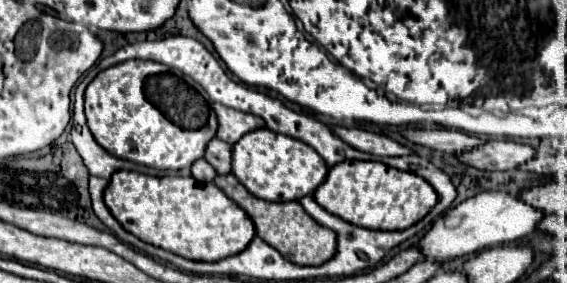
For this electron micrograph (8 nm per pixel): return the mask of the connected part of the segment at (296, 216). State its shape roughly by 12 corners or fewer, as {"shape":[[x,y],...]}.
{"shape":[[232,173],[214,183],[256,235],[296,265],[322,265],[336,233],[298,201],[256,199]]}

